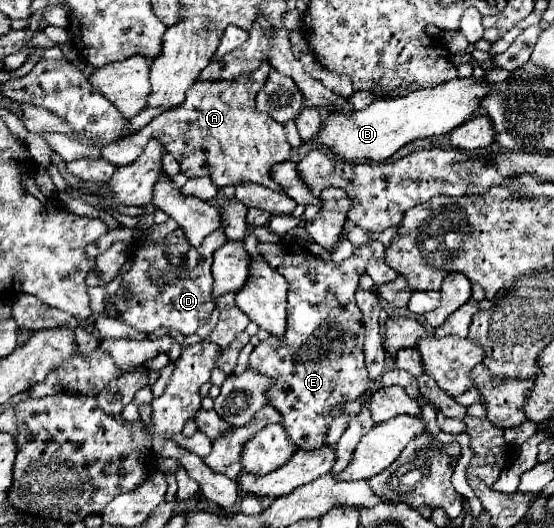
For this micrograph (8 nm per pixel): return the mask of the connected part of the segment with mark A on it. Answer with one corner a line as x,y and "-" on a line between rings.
268,61
262,62
260,68
250,76
239,76
233,80
196,82
186,90
186,100
154,118
146,128
130,138
128,142
146,142
146,136
162,134
164,146
178,160
182,174
188,178
210,176
212,182
222,186
238,186
242,182
252,182
266,186
276,192
284,192
272,180
272,168
278,162
286,162
292,154
292,146
286,140
284,126
272,122
268,114
256,110
256,94
264,86
271,69

